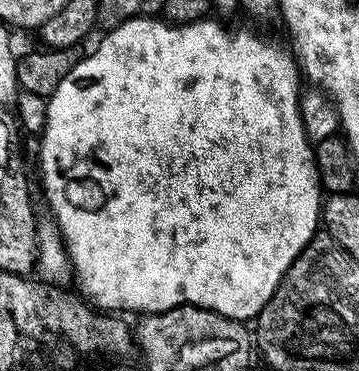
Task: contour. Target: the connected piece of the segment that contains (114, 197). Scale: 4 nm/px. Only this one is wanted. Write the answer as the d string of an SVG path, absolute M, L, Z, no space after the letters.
M137 16L134 20L127 20L124 24L119 24L106 33L107 37L100 42L99 48L91 52L91 56L84 55L61 78L61 86L51 95L47 101L47 121L41 133L43 141L39 144L39 172L43 175L43 196L47 199L47 204L51 207L50 215L53 217L55 225L63 235L63 243L67 245L67 257L71 259L71 271L74 283L79 283L79 288L88 296L96 309L107 314L119 314L123 312L139 312L138 314L150 314L153 312L164 312L170 308L179 308L182 304L192 304L198 308L208 308L210 312L216 312L222 316L228 316L231 320L240 322L254 321L260 310L273 298L273 290L281 282L281 278L289 270L289 266L305 250L305 246L317 234L317 229L321 224L321 189L319 186L319 175L315 165L315 149L312 141L308 140L305 130L301 126L301 114L299 113L299 97L301 87L301 73L299 66L295 62L294 55L286 47L274 44L271 40L266 40L263 36L258 36L255 32L226 32L217 21L212 18L192 20L186 24L176 24L168 22L162 18L152 18L151 16Z

